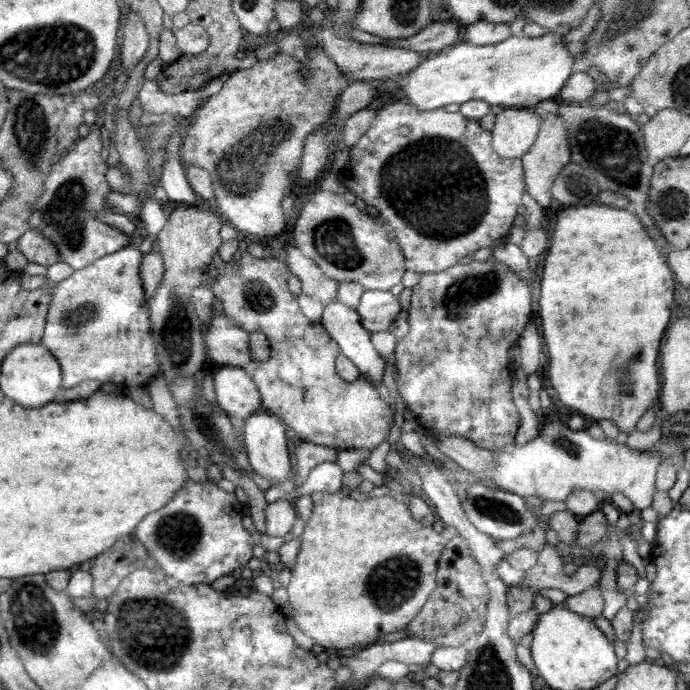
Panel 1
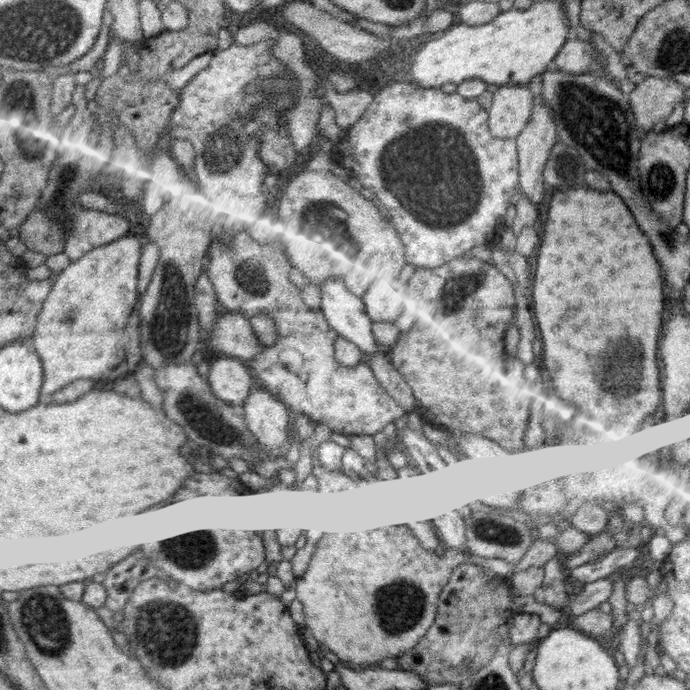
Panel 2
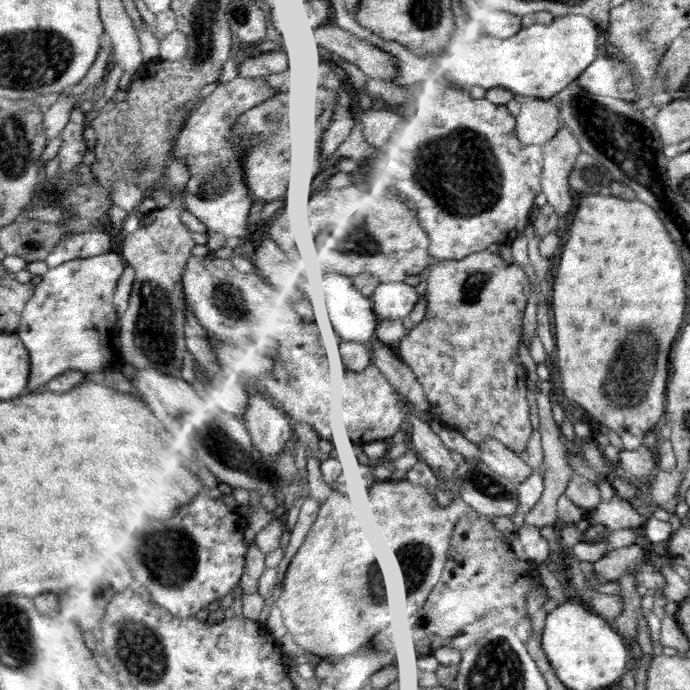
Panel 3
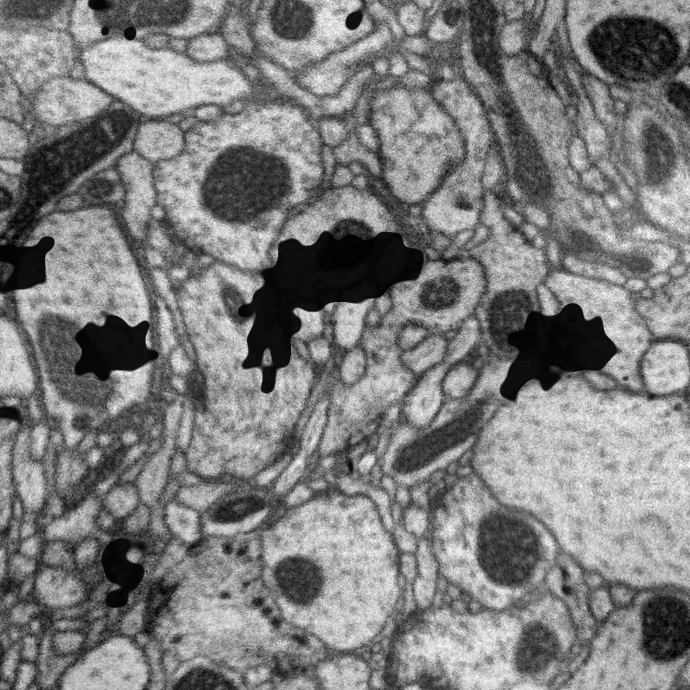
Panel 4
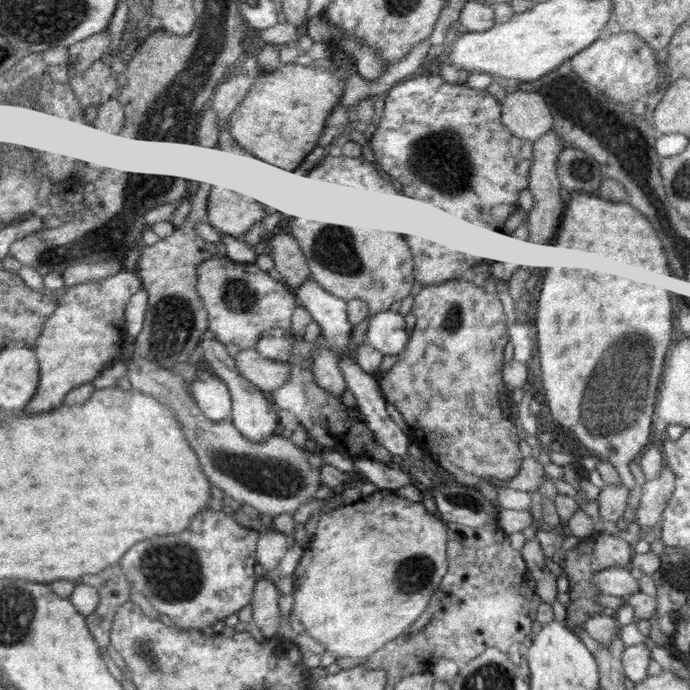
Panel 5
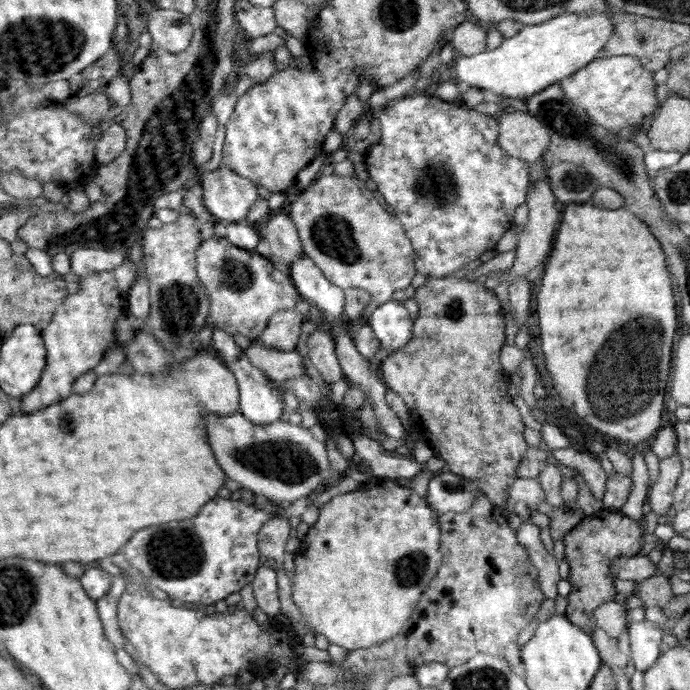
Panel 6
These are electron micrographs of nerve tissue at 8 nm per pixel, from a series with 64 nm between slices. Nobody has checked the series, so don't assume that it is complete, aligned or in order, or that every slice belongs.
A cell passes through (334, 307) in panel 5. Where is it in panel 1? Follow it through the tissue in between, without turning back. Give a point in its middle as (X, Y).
(344, 324)

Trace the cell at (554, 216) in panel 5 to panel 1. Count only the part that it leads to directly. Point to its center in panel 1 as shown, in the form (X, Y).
(542, 164)

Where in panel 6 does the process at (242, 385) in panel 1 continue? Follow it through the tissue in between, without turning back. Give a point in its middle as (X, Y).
(72, 483)

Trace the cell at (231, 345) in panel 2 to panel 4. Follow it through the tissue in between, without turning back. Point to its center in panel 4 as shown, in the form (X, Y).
(430, 351)

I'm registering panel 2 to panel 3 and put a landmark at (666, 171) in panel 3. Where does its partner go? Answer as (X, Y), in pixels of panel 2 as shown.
(638, 157)

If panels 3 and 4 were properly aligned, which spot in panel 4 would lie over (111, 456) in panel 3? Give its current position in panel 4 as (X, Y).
(554, 439)

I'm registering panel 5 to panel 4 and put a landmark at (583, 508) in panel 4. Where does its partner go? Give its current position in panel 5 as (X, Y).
(95, 523)

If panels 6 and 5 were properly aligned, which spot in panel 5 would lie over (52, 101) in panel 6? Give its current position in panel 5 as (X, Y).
(53, 67)

